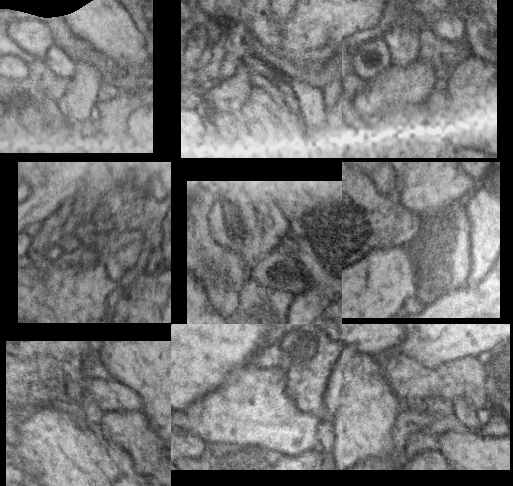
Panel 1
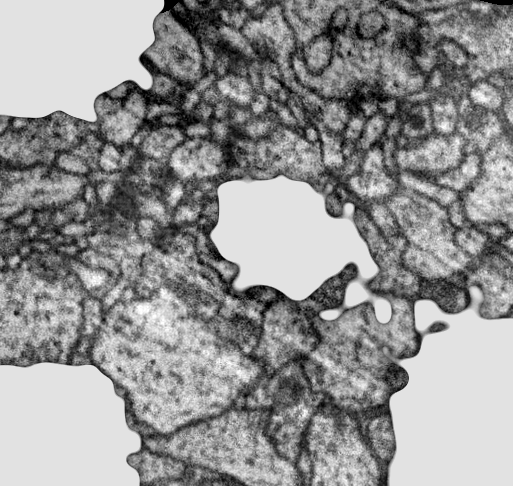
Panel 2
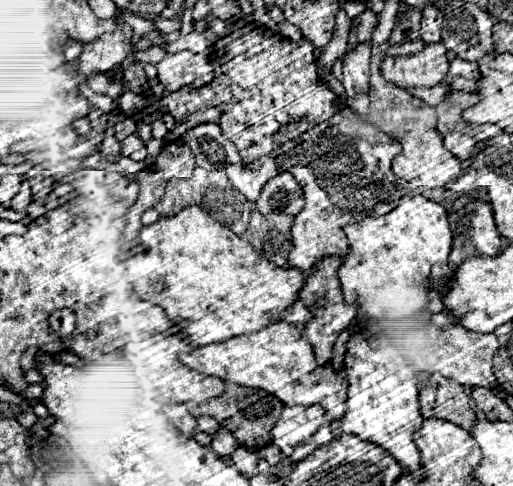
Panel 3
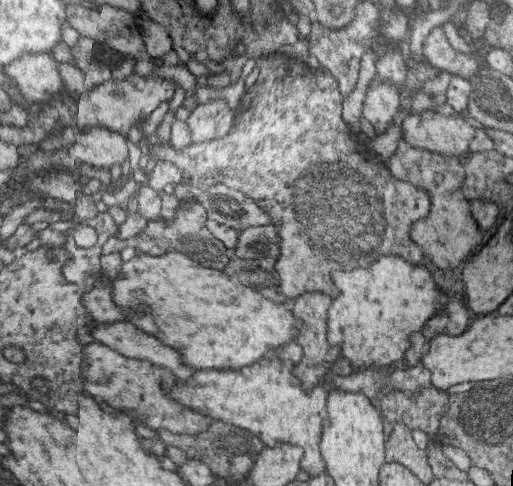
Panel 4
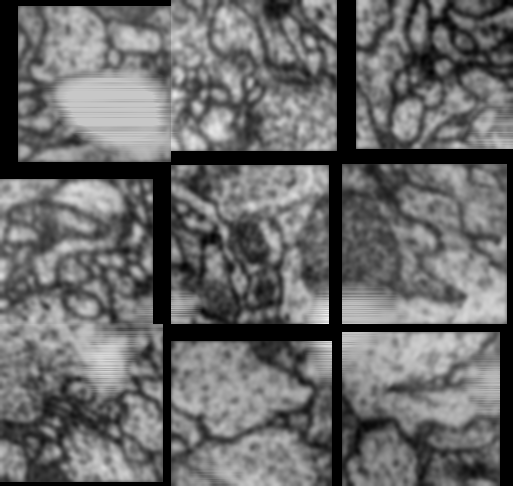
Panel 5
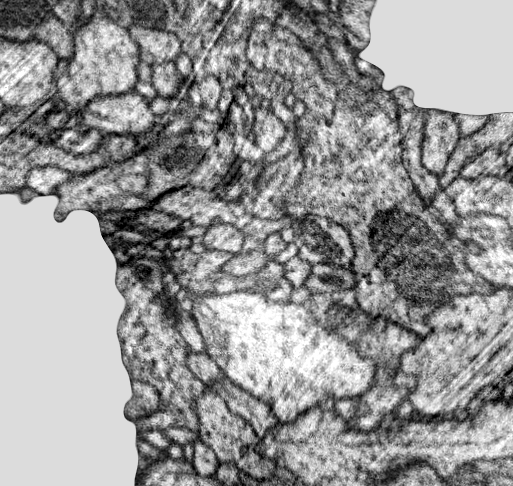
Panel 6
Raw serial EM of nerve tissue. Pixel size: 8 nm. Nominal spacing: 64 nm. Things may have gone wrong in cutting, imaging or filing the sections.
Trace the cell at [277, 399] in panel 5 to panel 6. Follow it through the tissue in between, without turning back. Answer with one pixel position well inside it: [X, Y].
[275, 352]

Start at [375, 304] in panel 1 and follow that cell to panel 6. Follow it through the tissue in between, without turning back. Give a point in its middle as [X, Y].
[477, 338]

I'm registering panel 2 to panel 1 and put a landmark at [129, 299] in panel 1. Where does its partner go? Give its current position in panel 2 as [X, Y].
[106, 310]

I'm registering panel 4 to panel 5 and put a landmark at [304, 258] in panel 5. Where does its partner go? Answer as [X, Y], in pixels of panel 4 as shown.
[300, 222]

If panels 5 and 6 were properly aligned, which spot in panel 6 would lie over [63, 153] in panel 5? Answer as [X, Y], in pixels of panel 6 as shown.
[102, 176]

